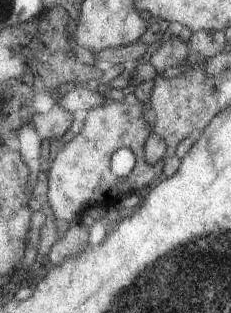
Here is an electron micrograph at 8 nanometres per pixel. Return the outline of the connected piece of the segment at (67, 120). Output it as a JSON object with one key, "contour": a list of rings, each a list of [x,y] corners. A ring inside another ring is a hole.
{"contour":[[[55,102],[46,113],[32,115],[31,126],[41,140],[46,139],[50,142],[65,135],[72,121],[72,115]]]}

